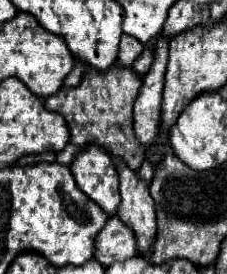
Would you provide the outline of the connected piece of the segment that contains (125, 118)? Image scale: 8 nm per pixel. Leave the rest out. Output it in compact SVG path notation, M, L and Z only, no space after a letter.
M115 61L107 71L95 71L85 65L85 73L77 87L61 87L57 93L45 99L49 111L57 111L65 117L71 129L71 141L79 147L97 143L111 155L119 155L131 169L139 169L145 157L145 147L137 141L133 131L133 105L139 95L143 79L133 73L131 67Z

